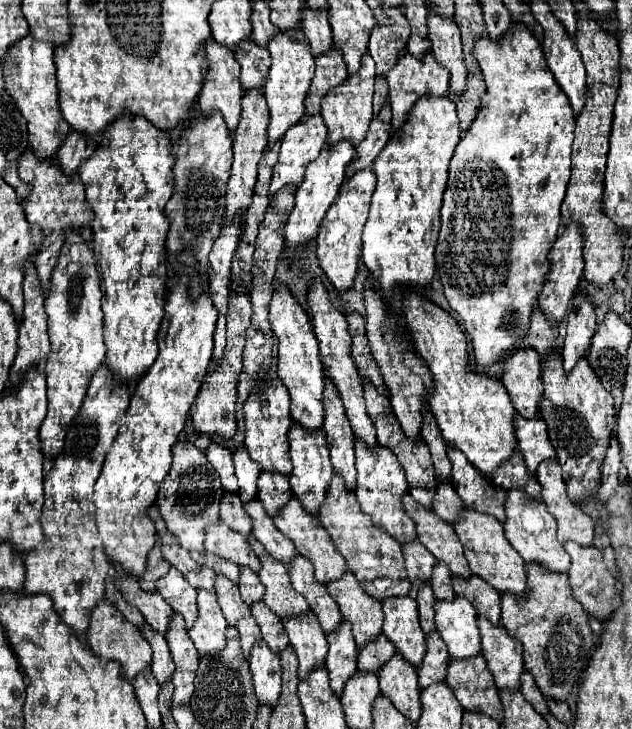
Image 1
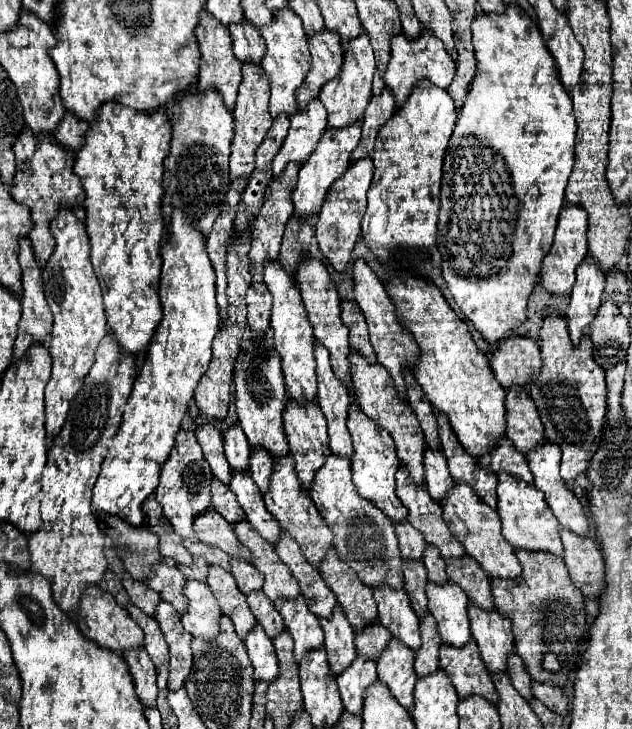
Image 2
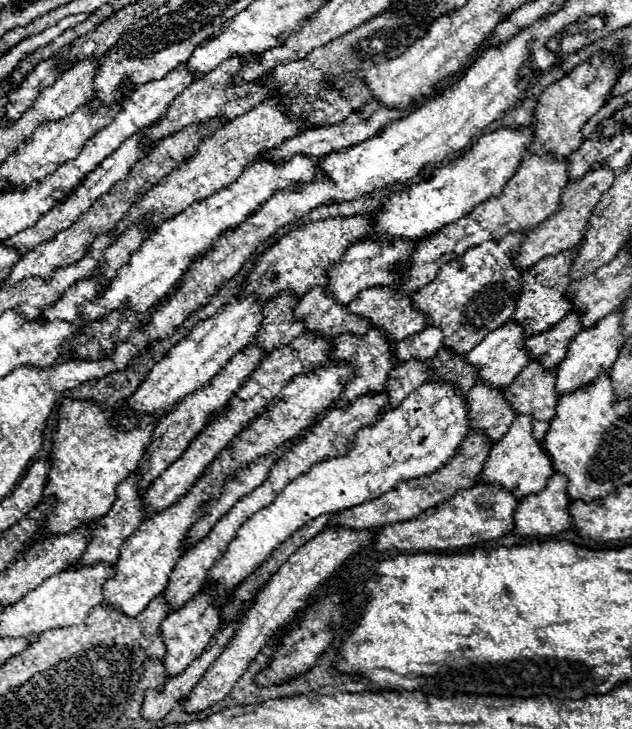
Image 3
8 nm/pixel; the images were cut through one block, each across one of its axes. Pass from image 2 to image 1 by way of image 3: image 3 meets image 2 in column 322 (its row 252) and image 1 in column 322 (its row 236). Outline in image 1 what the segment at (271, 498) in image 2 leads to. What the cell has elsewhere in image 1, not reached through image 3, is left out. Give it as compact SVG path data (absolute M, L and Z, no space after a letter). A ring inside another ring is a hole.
M294 496L286 502L284 510L280 508L274 514L274 524L276 524L276 528L280 532L284 532L294 542L296 550L314 564L314 576L316 576L318 582L328 584L330 580L336 580L336 578L340 578L346 572L346 562L344 562L342 554L336 550L330 534L324 530L324 526L320 524L320 520L314 514L310 514L310 512L306 512L302 508L302 504Z

